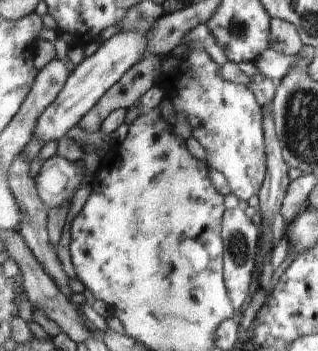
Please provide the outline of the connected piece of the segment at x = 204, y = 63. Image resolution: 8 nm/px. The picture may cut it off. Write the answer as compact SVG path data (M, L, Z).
M184 43L178 45L162 57L162 78L160 82L167 80L174 84L174 97L172 103L174 110L191 126L192 136L200 142L206 151L204 161L210 170L214 169L228 180L230 193L239 200L247 201L258 196L262 183L267 175L267 154L265 151L265 132L263 129L263 110L255 99L253 92L247 86L225 81L219 72L219 65L212 61L212 57L206 51L190 49Z

